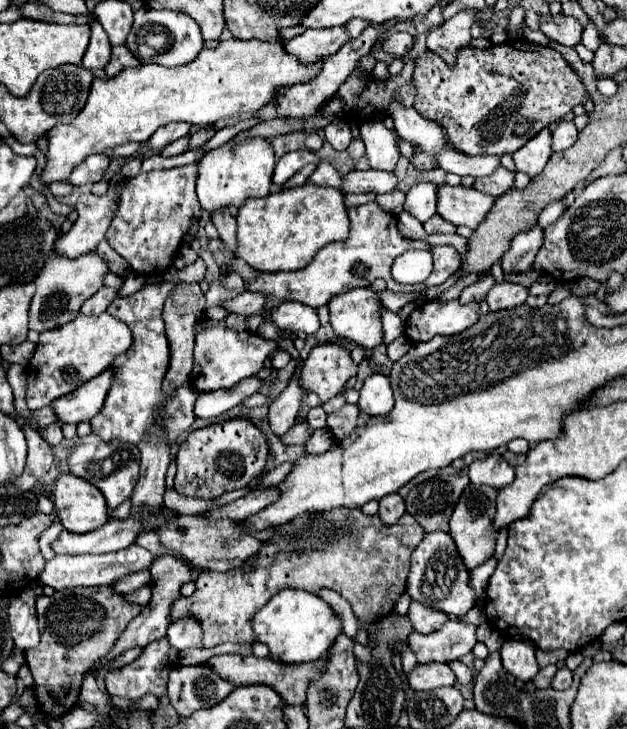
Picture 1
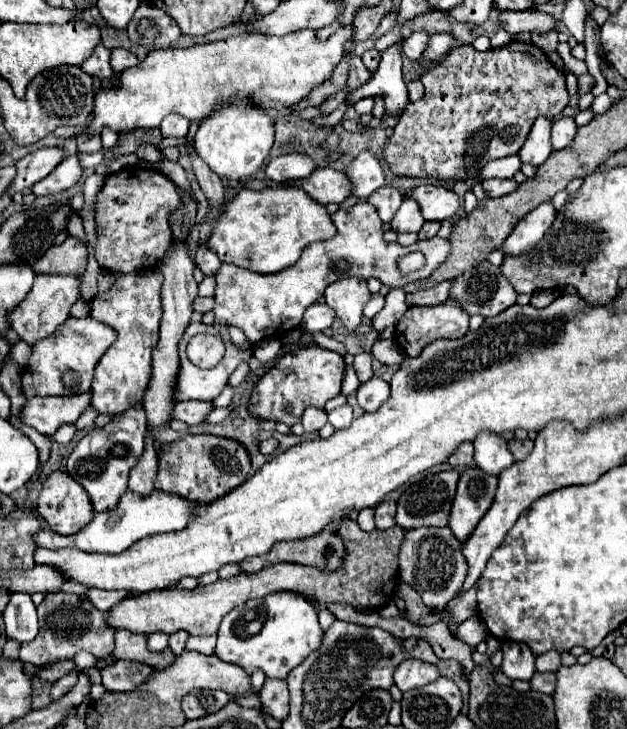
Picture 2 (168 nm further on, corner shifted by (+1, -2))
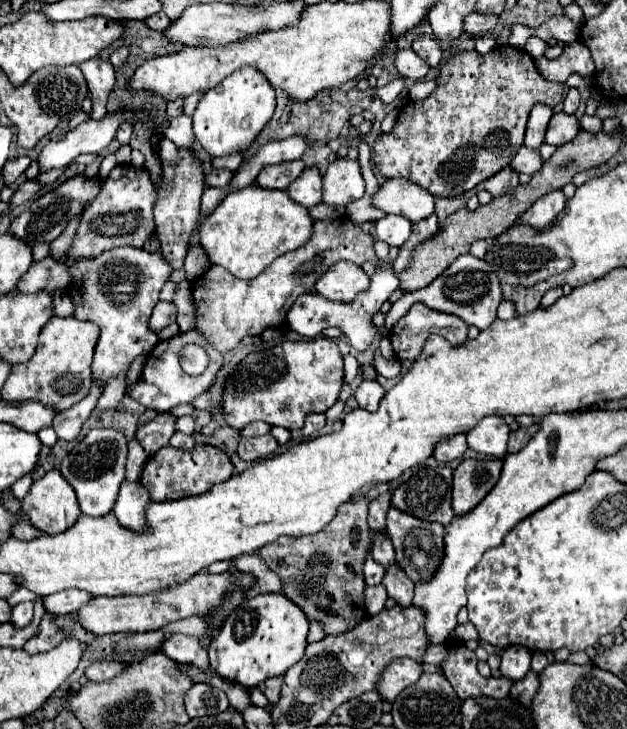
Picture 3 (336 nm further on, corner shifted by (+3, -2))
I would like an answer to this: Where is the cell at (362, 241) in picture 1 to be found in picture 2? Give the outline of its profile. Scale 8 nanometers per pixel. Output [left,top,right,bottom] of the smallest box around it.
[216,202,452,344]

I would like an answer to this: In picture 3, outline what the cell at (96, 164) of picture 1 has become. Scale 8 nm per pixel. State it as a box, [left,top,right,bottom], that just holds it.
[10,180,40,208]

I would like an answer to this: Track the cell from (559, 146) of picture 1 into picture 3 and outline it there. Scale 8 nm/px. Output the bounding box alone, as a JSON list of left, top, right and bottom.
[546,112,578,146]

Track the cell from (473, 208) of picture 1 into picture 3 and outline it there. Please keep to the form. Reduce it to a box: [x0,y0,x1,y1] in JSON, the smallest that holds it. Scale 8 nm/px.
[372,178,434,224]

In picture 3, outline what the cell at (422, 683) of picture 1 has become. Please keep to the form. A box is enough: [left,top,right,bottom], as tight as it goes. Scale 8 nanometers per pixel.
[376,658,422,702]

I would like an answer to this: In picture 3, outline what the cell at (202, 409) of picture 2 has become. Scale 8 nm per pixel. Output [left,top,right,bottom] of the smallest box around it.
[134,414,176,454]

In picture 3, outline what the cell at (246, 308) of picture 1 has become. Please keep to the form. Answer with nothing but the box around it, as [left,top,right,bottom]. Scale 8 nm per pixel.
[150,302,176,334]

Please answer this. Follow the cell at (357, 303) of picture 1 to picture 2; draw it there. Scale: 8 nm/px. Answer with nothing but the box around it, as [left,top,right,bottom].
[324,278,372,332]

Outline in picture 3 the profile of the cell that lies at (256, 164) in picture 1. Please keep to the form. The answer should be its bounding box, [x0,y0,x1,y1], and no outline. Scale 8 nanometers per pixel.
[194,66,274,158]

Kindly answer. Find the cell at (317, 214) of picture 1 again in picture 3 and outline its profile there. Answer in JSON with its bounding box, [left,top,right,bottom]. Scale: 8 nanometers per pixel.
[198,186,314,280]

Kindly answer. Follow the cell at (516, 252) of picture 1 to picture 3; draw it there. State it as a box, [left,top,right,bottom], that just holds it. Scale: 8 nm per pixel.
[520,190,566,230]

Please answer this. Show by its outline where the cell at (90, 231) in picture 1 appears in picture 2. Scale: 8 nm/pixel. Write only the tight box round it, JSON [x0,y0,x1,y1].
[34,236,88,274]

